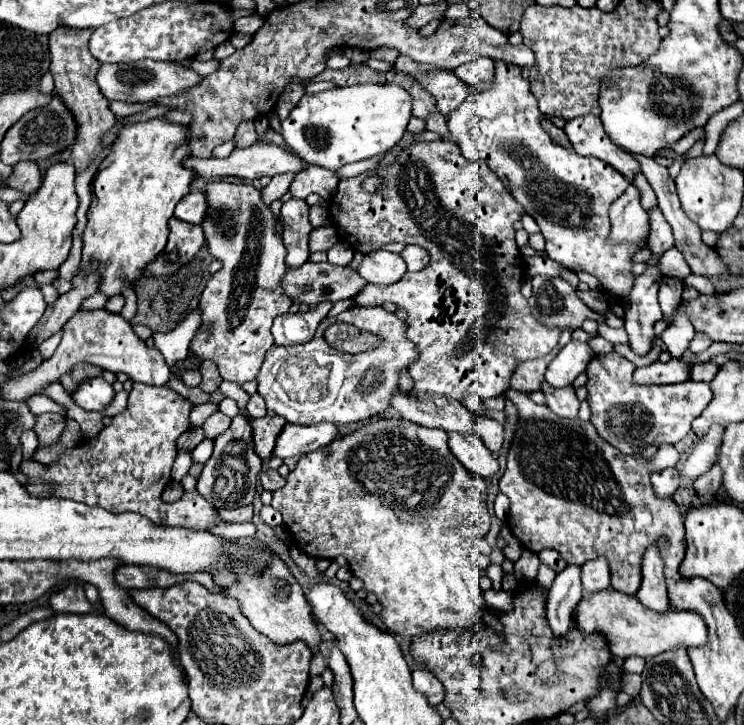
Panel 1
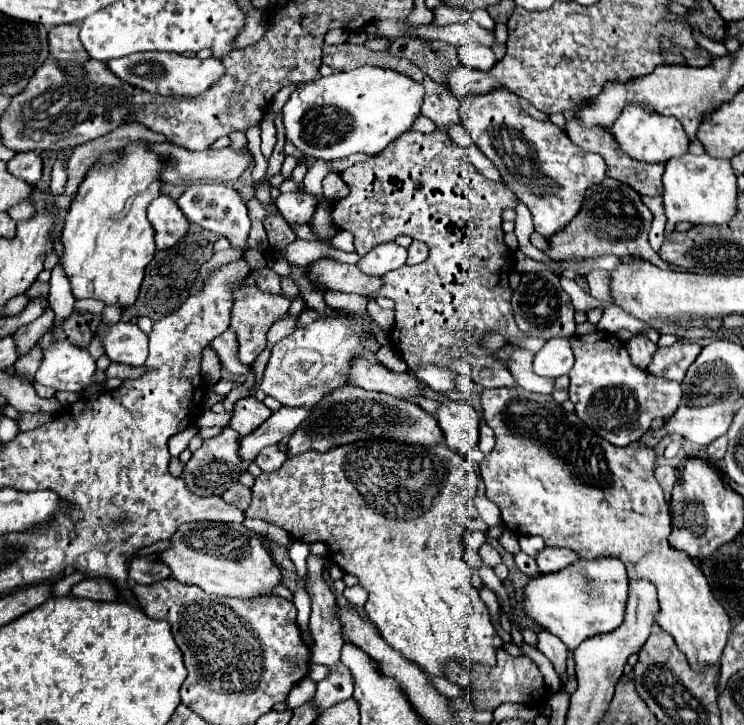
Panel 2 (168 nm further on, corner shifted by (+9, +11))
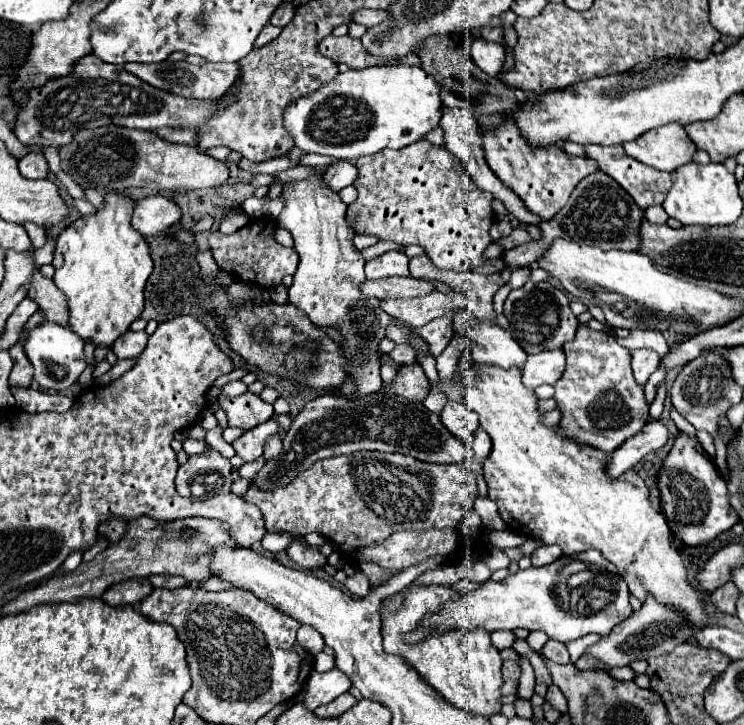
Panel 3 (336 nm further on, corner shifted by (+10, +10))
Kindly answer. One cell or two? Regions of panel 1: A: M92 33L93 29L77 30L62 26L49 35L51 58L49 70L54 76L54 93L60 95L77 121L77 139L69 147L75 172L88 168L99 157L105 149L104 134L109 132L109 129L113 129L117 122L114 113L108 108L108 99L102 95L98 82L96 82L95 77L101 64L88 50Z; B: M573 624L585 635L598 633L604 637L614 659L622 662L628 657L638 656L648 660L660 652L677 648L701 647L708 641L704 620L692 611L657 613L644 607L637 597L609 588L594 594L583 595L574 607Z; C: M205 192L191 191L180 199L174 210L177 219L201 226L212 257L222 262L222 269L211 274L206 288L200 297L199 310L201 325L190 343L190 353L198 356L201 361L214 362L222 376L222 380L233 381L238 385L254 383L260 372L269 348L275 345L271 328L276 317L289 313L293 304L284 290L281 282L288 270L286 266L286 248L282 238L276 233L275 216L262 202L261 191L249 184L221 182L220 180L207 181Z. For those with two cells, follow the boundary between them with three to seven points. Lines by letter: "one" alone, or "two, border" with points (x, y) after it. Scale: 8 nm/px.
A: one
B: one
C: two, border (205, 192), (209, 208), (206, 216), (200, 223), (201, 225)

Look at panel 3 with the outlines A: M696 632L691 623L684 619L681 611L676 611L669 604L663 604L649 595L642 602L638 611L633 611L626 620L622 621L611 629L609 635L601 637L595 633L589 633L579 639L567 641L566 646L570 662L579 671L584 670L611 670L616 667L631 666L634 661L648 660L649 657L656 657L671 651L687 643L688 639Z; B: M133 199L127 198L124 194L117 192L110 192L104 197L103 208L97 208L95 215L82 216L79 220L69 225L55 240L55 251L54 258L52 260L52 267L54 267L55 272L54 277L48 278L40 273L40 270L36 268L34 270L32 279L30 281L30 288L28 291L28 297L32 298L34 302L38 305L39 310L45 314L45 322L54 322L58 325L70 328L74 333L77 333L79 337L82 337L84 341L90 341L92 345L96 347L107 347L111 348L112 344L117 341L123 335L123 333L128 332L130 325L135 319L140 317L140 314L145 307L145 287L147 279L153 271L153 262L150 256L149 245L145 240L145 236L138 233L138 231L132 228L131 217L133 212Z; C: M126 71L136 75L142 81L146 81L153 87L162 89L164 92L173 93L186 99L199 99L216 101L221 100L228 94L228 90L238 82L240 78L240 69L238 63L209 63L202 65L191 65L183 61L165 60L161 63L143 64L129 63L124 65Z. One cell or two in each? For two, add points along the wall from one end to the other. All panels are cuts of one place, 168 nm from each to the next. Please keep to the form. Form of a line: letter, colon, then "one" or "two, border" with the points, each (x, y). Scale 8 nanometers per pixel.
A: two, border (601, 638), (591, 644), (575, 661), (575, 664)
B: two, border (53, 279), (55, 286), (65, 299), (68, 314), (67, 325)
C: one

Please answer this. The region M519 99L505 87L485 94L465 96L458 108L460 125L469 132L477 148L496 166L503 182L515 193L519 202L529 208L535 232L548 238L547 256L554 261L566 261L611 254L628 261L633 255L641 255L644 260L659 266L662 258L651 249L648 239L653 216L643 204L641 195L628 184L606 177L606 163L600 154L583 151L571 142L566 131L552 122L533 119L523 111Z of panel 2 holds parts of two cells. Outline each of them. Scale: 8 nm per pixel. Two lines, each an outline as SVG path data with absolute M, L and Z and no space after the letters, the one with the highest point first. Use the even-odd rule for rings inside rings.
M505 87L465 96L458 108L460 125L496 166L503 182L519 202L529 208L535 232L550 239L577 217L587 189L600 184L606 177L606 163L600 154L583 151L571 142L559 126L533 119L523 111L519 99Z
M605 177L600 184L587 189L583 208L567 228L556 232L548 239L546 254L554 261L566 259L591 259L607 254L631 260L633 255L641 255L654 266L659 266L661 256L651 249L648 235L653 221L652 213L643 204L641 195L628 184L615 178Z

